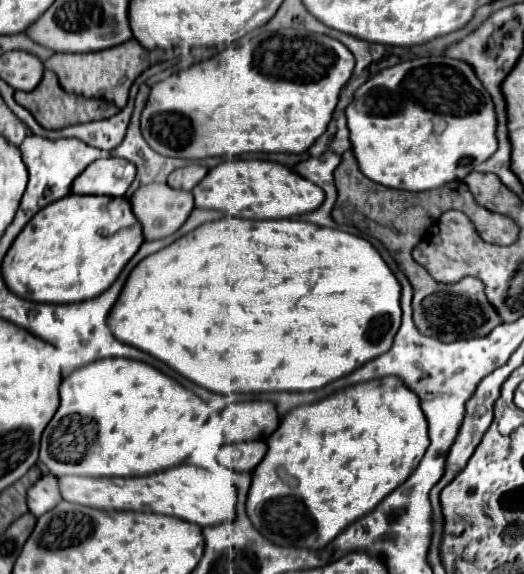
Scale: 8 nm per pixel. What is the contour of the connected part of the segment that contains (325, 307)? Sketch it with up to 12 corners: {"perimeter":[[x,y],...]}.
{"perimeter":[[226,216],[106,324],[210,392],[308,392],[390,350],[368,240]]}

